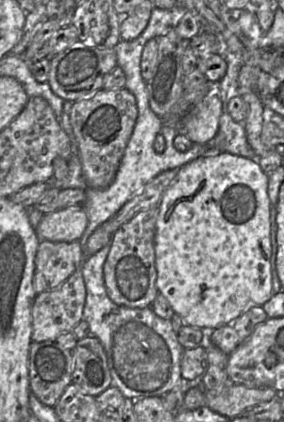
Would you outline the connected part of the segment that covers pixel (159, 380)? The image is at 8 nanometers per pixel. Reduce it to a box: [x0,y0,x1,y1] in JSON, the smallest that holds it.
[82,240,185,399]

